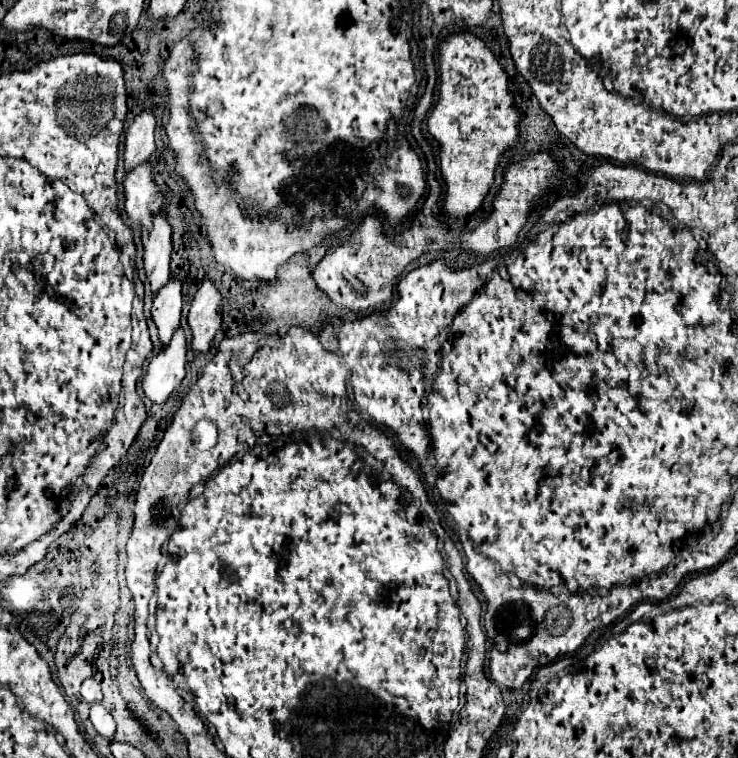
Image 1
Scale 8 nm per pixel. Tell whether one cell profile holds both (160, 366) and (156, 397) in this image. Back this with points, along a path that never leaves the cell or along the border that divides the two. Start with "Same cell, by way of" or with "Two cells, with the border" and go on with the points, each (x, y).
Same cell, by way of (156, 382)

